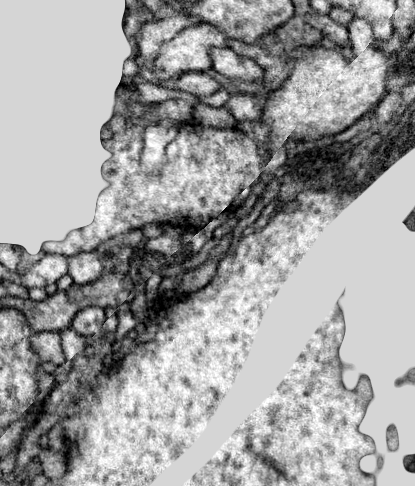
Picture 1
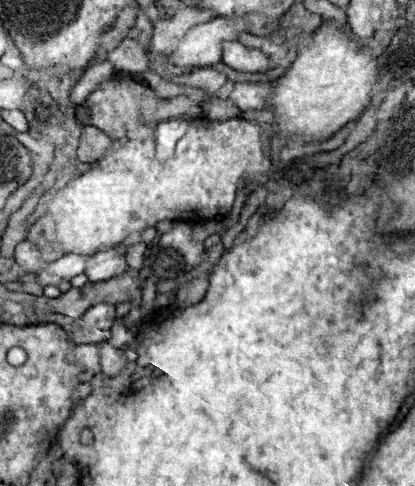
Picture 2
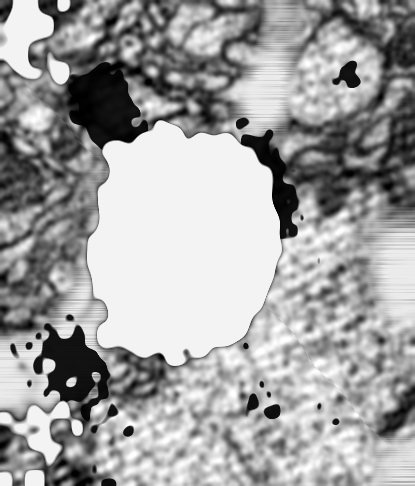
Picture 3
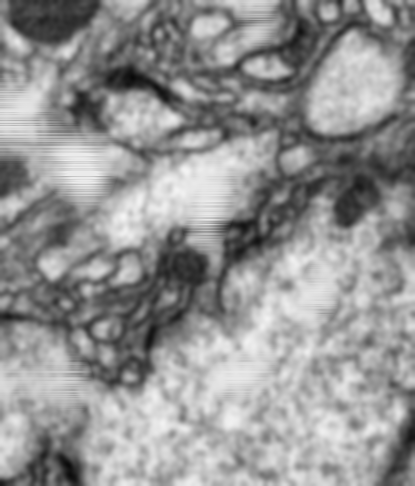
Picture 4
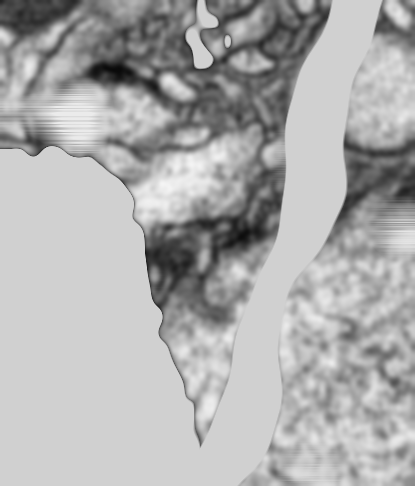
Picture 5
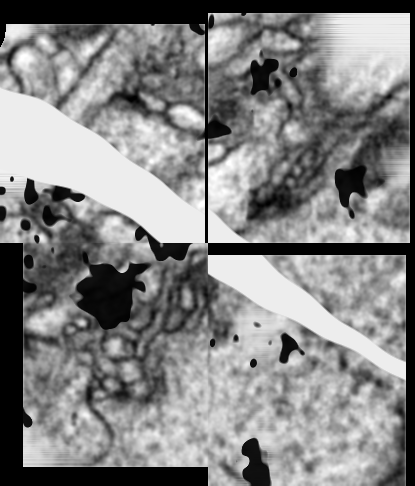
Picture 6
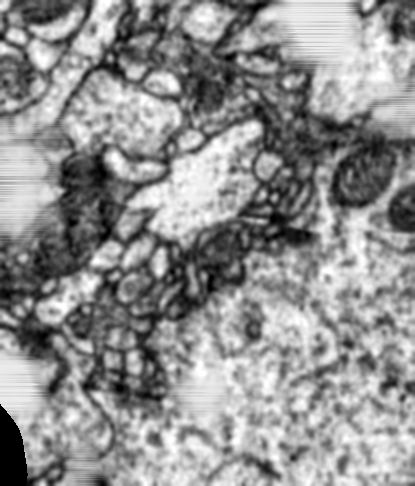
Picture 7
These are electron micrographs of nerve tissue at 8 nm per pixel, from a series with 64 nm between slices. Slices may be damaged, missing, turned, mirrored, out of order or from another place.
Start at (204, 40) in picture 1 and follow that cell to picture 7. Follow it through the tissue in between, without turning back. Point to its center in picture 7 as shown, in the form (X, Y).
(273, 25)

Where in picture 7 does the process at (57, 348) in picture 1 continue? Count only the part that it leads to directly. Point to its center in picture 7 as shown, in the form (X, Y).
(113, 360)

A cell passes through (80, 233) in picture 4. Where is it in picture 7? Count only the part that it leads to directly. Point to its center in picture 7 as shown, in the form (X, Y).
(129, 223)

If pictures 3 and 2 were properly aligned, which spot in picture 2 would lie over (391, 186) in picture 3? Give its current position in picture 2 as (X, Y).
(390, 190)

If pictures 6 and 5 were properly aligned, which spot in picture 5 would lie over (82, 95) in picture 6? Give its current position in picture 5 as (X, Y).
(53, 75)

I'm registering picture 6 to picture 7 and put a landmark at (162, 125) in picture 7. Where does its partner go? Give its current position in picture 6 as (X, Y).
(184, 153)

